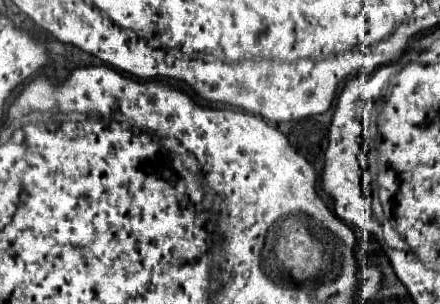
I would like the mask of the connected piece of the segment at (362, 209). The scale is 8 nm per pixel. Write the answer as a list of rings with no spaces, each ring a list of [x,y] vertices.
[[[332,128],[332,144],[328,144],[328,148],[326,148],[326,166],[324,166],[324,174],[322,174],[322,188],[324,188],[324,192],[328,192],[332,196],[334,214],[340,220],[344,220],[350,226],[358,226],[366,234],[374,234],[376,238],[382,238],[382,224],[376,220],[376,214],[372,212],[372,194],[364,192],[364,178],[368,184],[372,182],[372,178],[370,178],[368,170],[362,170],[362,166],[358,162],[358,154],[362,152],[364,136],[360,136],[360,140],[356,140],[356,148],[344,148],[344,144],[348,144],[348,140],[344,140],[344,136],[340,136],[340,128]]]

